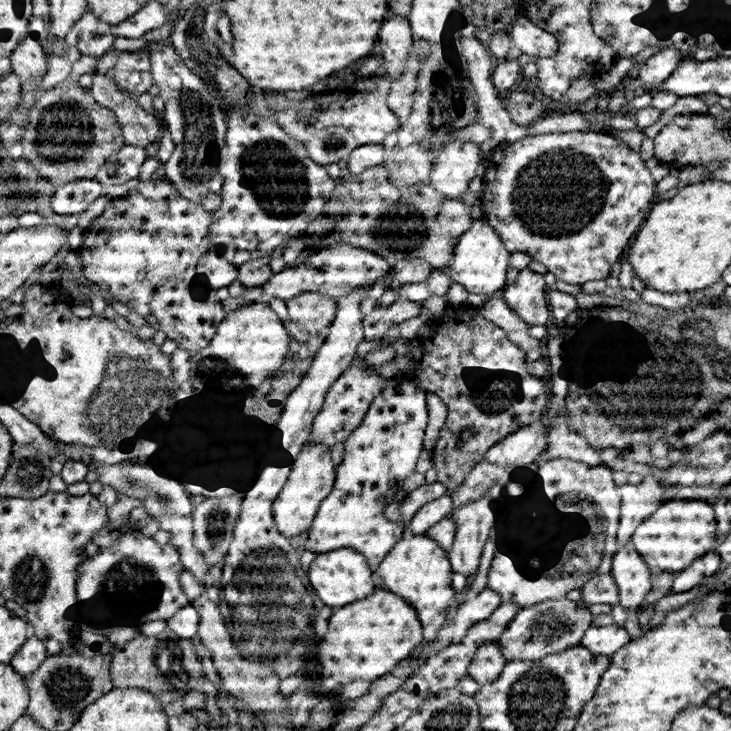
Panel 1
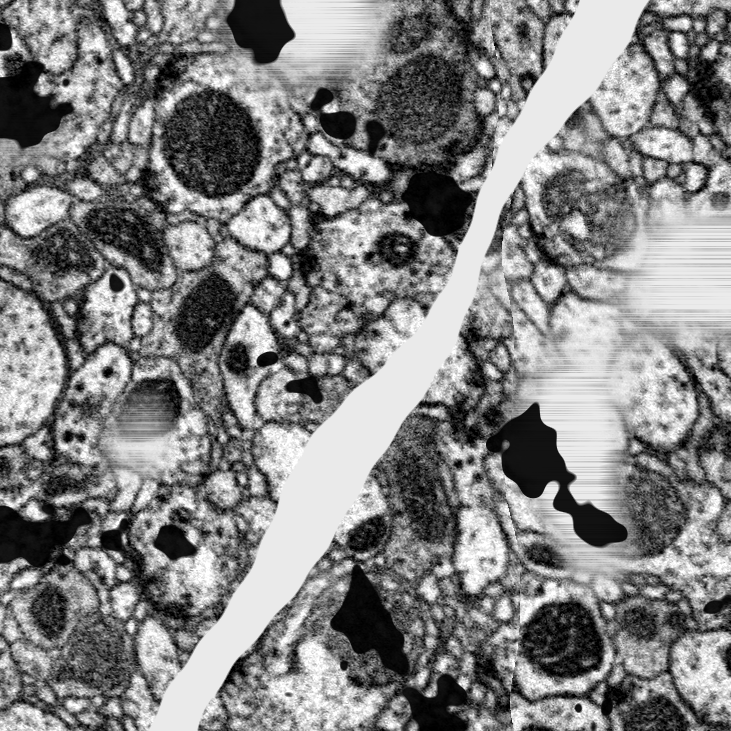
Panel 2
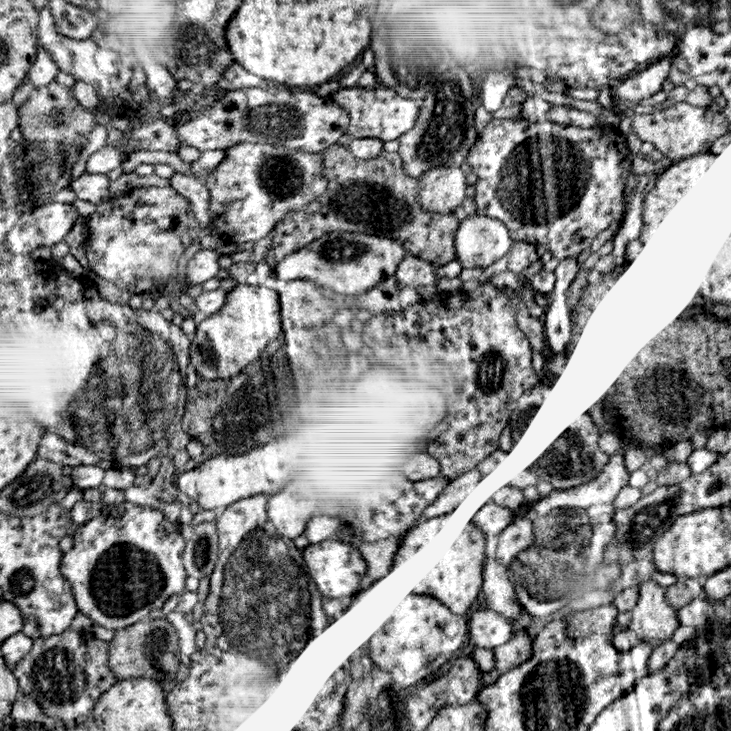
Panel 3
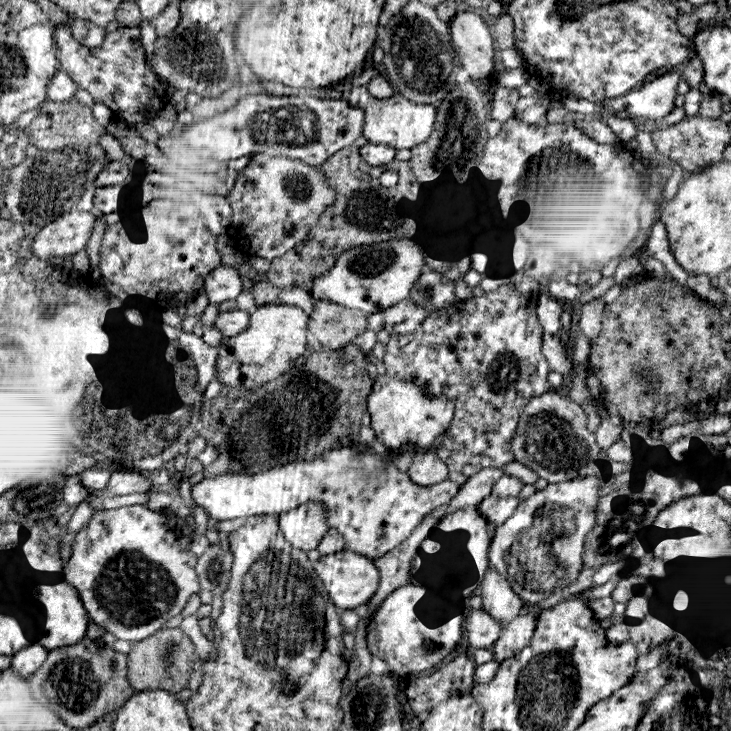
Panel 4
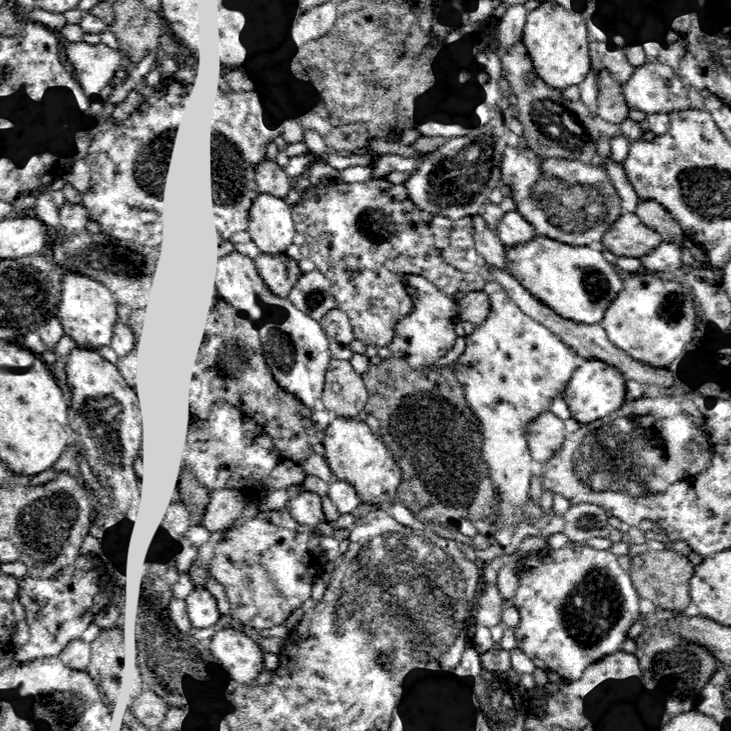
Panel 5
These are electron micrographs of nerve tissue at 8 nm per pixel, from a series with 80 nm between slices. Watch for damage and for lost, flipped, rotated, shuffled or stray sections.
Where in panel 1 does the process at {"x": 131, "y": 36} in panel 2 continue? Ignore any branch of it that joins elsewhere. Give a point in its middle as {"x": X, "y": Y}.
{"x": 660, "y": 67}

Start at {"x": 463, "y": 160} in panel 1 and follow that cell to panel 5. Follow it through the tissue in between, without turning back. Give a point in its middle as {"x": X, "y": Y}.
{"x": 297, "y": 350}

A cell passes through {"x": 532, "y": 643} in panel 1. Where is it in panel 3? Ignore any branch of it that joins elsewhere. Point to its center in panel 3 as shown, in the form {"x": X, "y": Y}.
{"x": 601, "y": 620}

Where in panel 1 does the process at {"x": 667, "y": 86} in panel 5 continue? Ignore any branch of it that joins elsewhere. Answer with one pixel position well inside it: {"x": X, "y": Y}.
{"x": 632, "y": 575}

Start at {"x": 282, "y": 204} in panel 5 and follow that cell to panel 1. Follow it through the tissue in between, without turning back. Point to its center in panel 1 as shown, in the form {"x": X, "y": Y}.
{"x": 481, "y": 263}

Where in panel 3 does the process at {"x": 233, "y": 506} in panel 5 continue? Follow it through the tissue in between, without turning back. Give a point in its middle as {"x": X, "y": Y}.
{"x": 192, "y": 188}

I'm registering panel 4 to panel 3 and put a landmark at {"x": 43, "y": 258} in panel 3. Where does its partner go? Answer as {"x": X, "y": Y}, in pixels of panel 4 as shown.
{"x": 55, "y": 268}

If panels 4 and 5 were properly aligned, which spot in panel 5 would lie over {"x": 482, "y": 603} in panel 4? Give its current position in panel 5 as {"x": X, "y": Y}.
{"x": 626, "y": 259}

